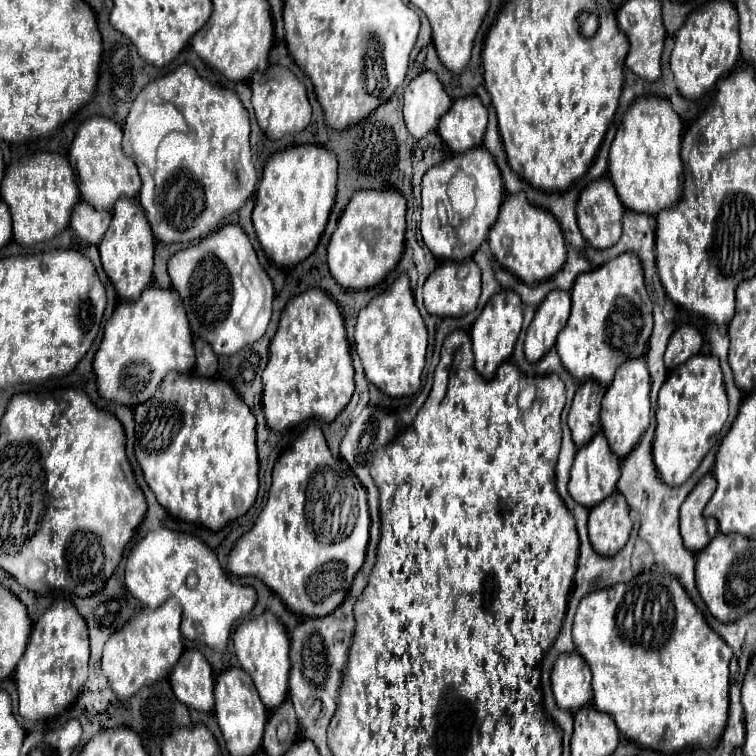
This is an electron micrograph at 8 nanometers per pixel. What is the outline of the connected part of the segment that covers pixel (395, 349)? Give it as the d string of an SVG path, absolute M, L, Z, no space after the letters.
M401 274L395 284L373 298L365 306L355 324L355 350L363 362L365 376L383 394L391 398L413 396L421 390L421 372L427 356L427 328L415 306L407 274Z

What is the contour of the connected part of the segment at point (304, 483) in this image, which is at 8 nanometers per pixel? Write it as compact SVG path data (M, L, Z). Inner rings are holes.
M309 426L275 462L269 500L261 510L255 526L233 546L229 554L229 572L263 580L295 614L303 614L307 618L323 618L345 600L355 574L365 562L367 542L369 508L365 488L349 464L329 452L321 428Z

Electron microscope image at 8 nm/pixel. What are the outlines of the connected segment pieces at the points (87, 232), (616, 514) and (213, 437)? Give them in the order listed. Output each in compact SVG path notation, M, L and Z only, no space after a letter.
M77 204L71 216L71 228L73 232L87 244L99 244L103 234L107 232L111 224L111 212L99 212L91 208L91 204Z
M613 492L589 512L589 540L601 556L615 556L625 546L631 528L629 506L619 492Z
M169 372L163 380L163 384L157 388L155 396L149 398L147 402L135 406L135 456L137 462L143 470L143 476L149 484L149 488L155 492L159 504L175 518L185 520L185 522L199 522L205 528L219 532L225 524L229 524L231 520L243 516L257 500L257 490L259 490L259 458L257 458L257 448L255 448L255 416L249 410L249 406L239 400L239 394L229 386L223 384L223 380L203 380L203 376L195 376L195 374L179 374L179 372Z

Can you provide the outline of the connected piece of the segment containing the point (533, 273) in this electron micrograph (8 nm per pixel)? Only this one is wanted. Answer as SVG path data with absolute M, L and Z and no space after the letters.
M525 194L507 196L501 204L501 212L497 222L493 224L489 232L489 246L495 256L495 260L507 268L511 274L515 274L525 284L539 284L551 276L555 276L565 260L567 260L567 248L563 240L563 232L551 216L551 212L537 208L527 202Z

